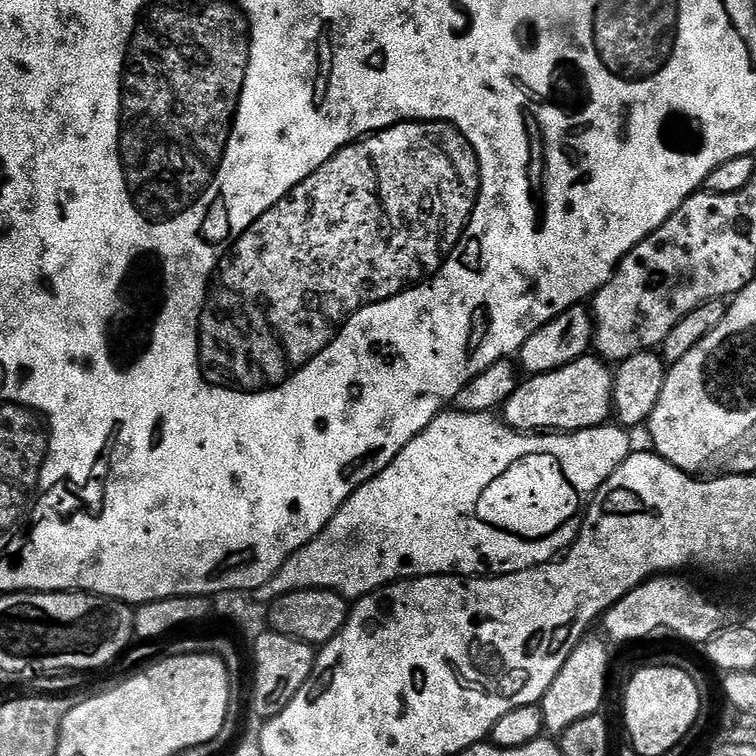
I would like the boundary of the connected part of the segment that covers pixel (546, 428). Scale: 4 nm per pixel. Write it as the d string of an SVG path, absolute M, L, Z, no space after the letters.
M589 354L553 372L521 379L502 406L503 423L525 434L581 432L584 428L601 427L613 415L613 375L605 361Z

